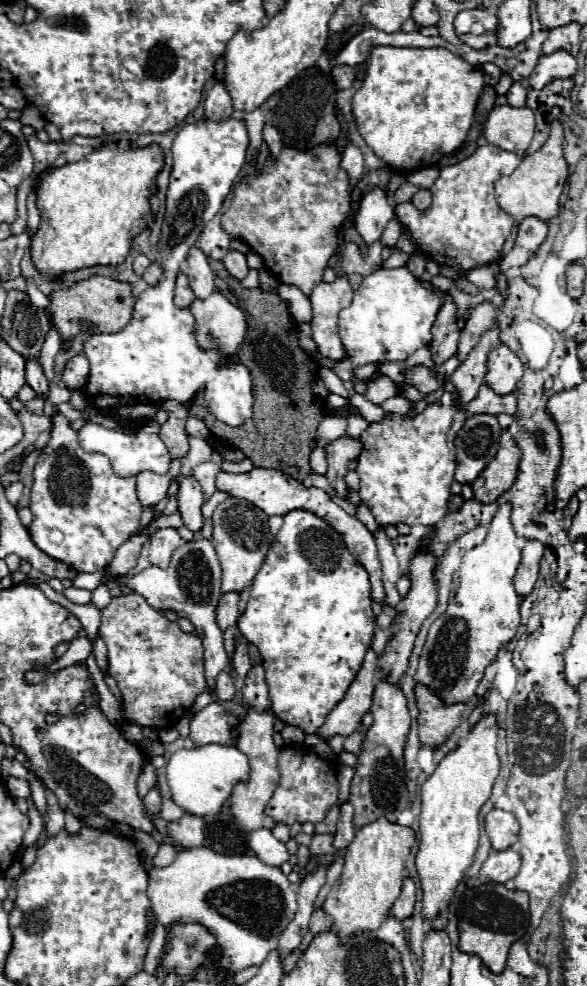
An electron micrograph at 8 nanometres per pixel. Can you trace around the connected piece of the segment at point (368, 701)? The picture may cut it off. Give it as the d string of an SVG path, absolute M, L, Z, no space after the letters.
M368 648L364 664L354 678L352 686L348 688L344 700L338 702L338 706L328 714L324 726L318 730L318 734L328 740L330 736L348 736L356 730L362 716L370 712L374 704L374 690L376 690L376 676L378 676L378 654Z

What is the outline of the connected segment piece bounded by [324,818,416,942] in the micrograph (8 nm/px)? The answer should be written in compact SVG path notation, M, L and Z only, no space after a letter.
M378 818L376 822L358 828L352 844L348 846L344 872L324 900L324 910L334 920L334 930L342 942L356 934L356 930L380 928L382 920L390 914L392 904L400 896L406 856L410 854L414 842L416 832L412 828L386 818Z

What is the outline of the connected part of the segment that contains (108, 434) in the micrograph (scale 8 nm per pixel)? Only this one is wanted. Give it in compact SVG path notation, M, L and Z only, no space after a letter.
M154 420L146 422L144 426L140 424L130 434L120 432L120 430L110 430L110 428L104 428L100 424L88 422L80 428L78 440L80 440L80 444L86 452L100 452L100 454L108 456L108 460L112 462L112 468L114 468L114 472L118 472L118 476L136 476L144 470L166 474L172 458L170 458L166 446L164 446L164 442L158 438L158 430L160 430L160 426Z

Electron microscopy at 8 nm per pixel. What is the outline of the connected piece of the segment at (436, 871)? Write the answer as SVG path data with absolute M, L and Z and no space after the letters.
M484 714L480 722L472 726L462 744L446 754L432 776L422 784L422 812L420 812L420 846L416 854L416 868L424 894L424 916L432 928L444 928L442 910L448 906L458 882L474 860L480 838L478 812L492 794L492 786L498 778L498 754L496 754L496 716Z

